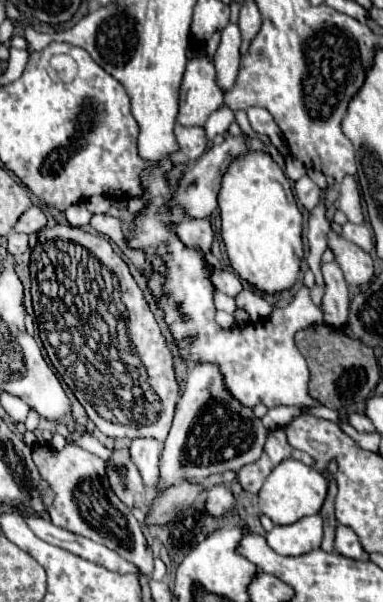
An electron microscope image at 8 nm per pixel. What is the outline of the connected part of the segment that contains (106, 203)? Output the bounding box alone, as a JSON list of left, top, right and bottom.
[86,195,111,214]

